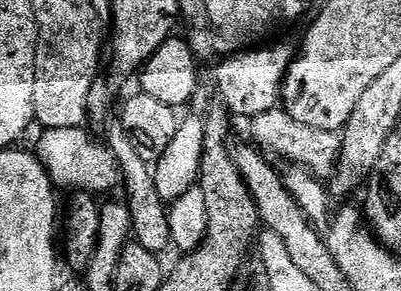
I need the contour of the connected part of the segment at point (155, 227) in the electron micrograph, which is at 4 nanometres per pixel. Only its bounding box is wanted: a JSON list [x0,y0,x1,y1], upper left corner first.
[105,118,171,254]

